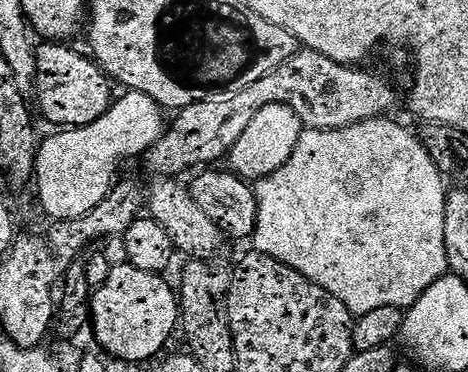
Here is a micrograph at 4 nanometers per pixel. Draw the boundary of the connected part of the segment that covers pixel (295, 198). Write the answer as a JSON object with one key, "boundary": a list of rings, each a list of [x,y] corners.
{"boundary":[[[389,116],[369,118],[366,122],[338,130],[302,129],[299,144],[295,146],[291,160],[283,168],[275,171],[270,178],[260,179],[255,186],[257,230],[251,239],[252,249],[256,253],[266,254],[295,268],[295,272],[307,276],[307,280],[311,280],[315,284],[319,284],[319,288],[331,292],[331,296],[335,296],[335,300],[343,300],[345,307],[354,316],[362,316],[374,312],[375,309],[388,306],[411,307],[437,280],[445,277],[449,270],[447,248],[444,246],[446,179],[443,177],[441,169],[431,160],[420,137],[416,133],[412,134],[407,127],[392,122],[391,119],[392,117]]]}

